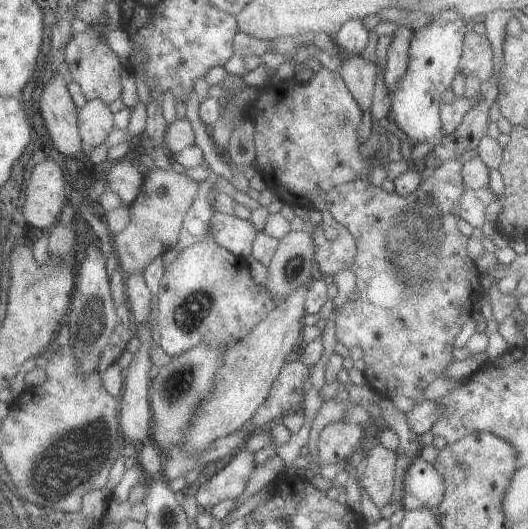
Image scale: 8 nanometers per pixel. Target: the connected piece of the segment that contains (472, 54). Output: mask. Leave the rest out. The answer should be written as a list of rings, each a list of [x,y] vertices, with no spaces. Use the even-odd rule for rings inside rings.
[[[467,31],[462,41],[457,72],[465,78],[485,81],[491,77],[492,50],[484,35]]]

